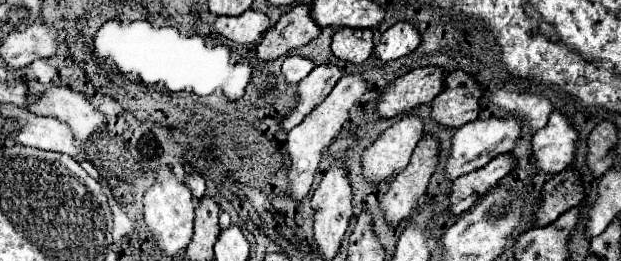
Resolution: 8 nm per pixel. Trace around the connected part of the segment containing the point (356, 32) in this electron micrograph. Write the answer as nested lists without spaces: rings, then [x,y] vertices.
[[[340,29],[332,37],[332,53],[350,63],[364,63],[374,49],[372,29]]]

